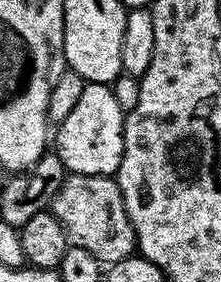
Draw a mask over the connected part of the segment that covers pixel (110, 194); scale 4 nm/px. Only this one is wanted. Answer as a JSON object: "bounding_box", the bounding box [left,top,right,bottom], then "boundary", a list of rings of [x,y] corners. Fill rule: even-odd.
{"bounding_box":[51,174,137,265],"boundary":[[[69,174],[62,179],[51,201],[51,211],[63,226],[70,245],[87,250],[102,265],[123,262],[137,252],[137,239],[127,218],[121,191],[113,176],[78,176]]]}

